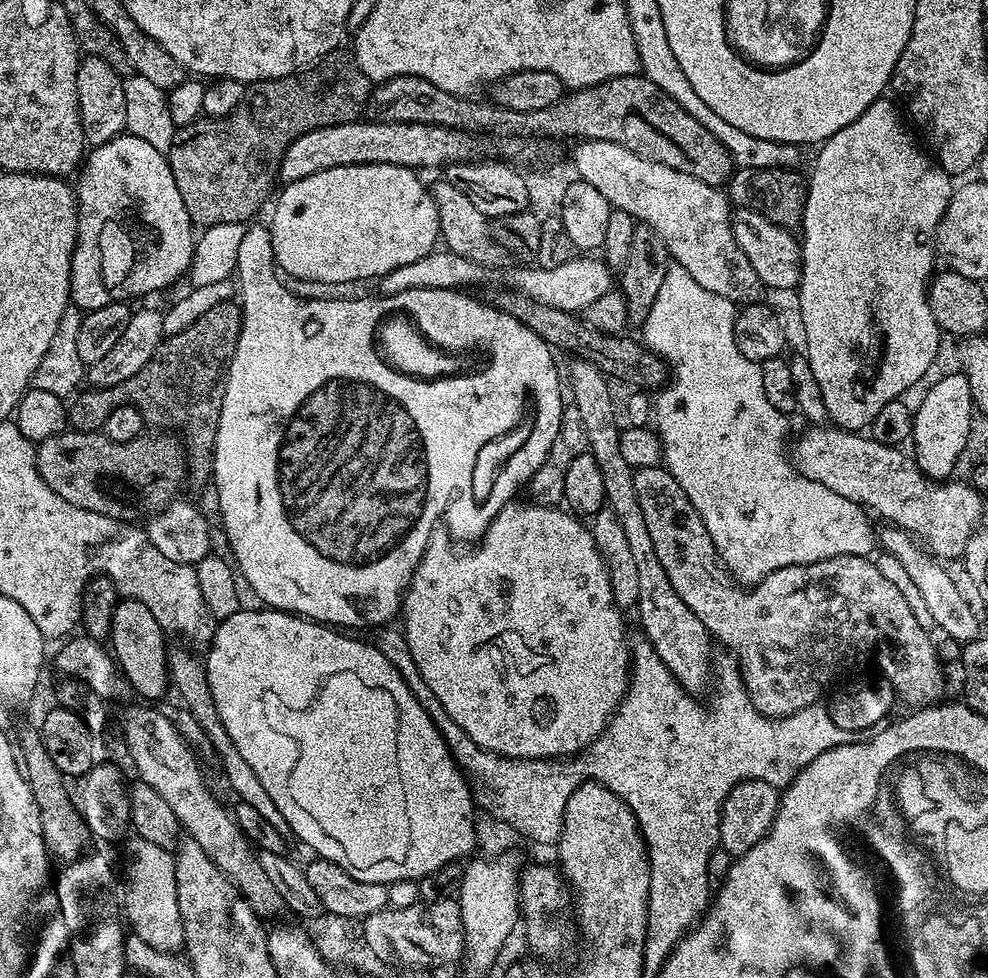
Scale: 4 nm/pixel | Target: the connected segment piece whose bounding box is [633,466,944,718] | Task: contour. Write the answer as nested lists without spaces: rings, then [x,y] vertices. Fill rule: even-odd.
[[[663,466],[637,468],[634,471],[633,478],[634,491],[638,496],[638,504],[642,508],[642,515],[646,518],[646,527],[650,532],[651,541],[654,542],[654,551],[658,554],[658,560],[661,562],[662,569],[666,572],[666,577],[669,578],[674,592],[698,616],[699,621],[706,626],[706,630],[717,641],[720,639],[733,652],[729,653],[734,657],[736,667],[740,670],[740,676],[744,679],[744,688],[748,691],[750,702],[763,716],[773,718],[793,716],[798,710],[817,703],[821,699],[820,695],[823,694],[824,687],[835,678],[836,672],[842,671],[847,666],[848,660],[869,660],[870,663],[876,664],[877,670],[884,675],[881,677],[892,685],[892,690],[897,697],[901,701],[905,700],[908,704],[916,704],[912,706],[931,706],[943,697],[940,695],[944,692],[944,676],[940,673],[939,662],[936,661],[936,648],[932,645],[931,638],[928,637],[927,631],[929,629],[920,624],[918,618],[914,618],[914,610],[910,610],[910,602],[906,602],[906,598],[902,598],[902,590],[894,582],[888,581],[868,556],[835,556],[809,564],[786,566],[774,570],[767,578],[755,585],[754,590],[749,590],[745,585],[739,583],[736,577],[721,564],[720,555],[716,553],[714,542],[710,538],[698,510],[694,510],[690,498],[686,498],[682,486],[678,486],[678,482],[668,473],[667,468]]]

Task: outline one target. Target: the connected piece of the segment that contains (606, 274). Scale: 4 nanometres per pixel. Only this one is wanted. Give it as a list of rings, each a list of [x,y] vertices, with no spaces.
[[[576,256],[563,263],[562,266],[556,266],[555,268],[516,266],[520,268],[508,271],[506,274],[507,280],[505,281],[521,297],[528,297],[548,308],[555,307],[555,311],[559,313],[579,313],[595,299],[610,292],[614,286],[614,276],[610,267],[603,259],[592,257],[596,256]]]

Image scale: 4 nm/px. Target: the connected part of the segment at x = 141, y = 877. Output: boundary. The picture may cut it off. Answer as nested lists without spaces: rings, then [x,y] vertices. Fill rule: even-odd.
[[[133,839],[132,861],[128,864],[128,893],[123,893],[122,908],[126,913],[126,924],[130,932],[142,938],[142,942],[154,950],[179,953],[184,947],[184,927],[182,914],[178,908],[178,890],[176,889],[176,858],[169,849],[154,846],[154,842]]]

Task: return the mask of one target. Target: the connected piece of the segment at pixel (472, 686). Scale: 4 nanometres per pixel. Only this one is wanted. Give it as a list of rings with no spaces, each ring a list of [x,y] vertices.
[[[522,500],[509,501],[491,517],[480,543],[471,547],[474,548],[472,550],[458,550],[447,533],[433,533],[408,584],[402,609],[402,630],[420,677],[434,691],[434,696],[451,720],[457,722],[479,748],[488,752],[512,759],[561,759],[577,755],[605,730],[627,692],[631,676],[631,653],[622,618],[624,614],[613,600],[609,572],[599,550],[594,546],[591,529],[581,524],[573,513],[556,506],[524,503]]]

